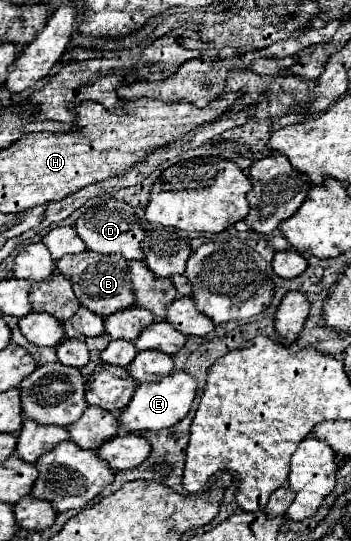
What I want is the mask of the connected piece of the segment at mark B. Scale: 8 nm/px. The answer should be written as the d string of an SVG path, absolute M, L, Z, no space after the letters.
M84 251L78 255L66 255L60 261L56 261L56 269L70 279L72 289L78 297L78 301L92 309L92 313L98 313L102 317L108 317L110 313L116 313L120 309L126 309L134 303L132 299L132 285L130 285L130 271L128 261L118 255L102 255L94 251Z

